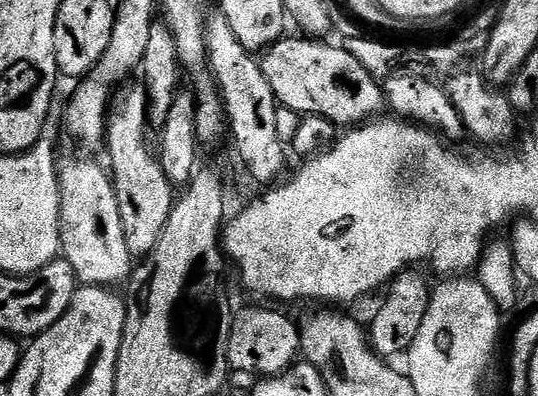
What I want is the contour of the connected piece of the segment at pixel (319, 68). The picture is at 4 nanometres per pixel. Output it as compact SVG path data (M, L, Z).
M287 37L272 42L261 54L263 75L279 106L288 106L300 116L319 115L334 124L359 124L380 113L379 105L385 102L380 83L347 49L323 42L327 40Z

